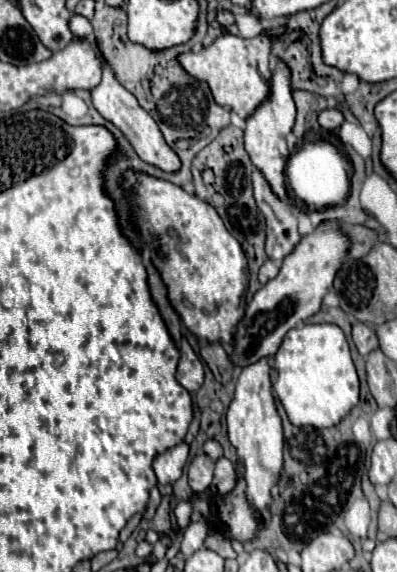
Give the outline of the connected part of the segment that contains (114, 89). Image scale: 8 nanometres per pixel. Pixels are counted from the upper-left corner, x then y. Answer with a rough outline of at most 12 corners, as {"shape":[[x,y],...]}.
{"shape":[[103,69],[95,109],[135,153],[165,173],[181,169],[157,121]]}

